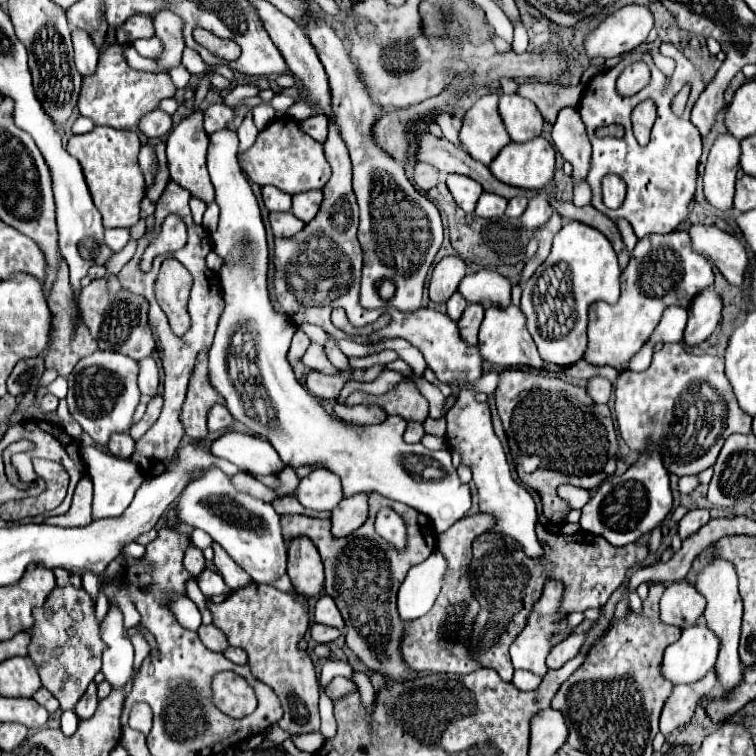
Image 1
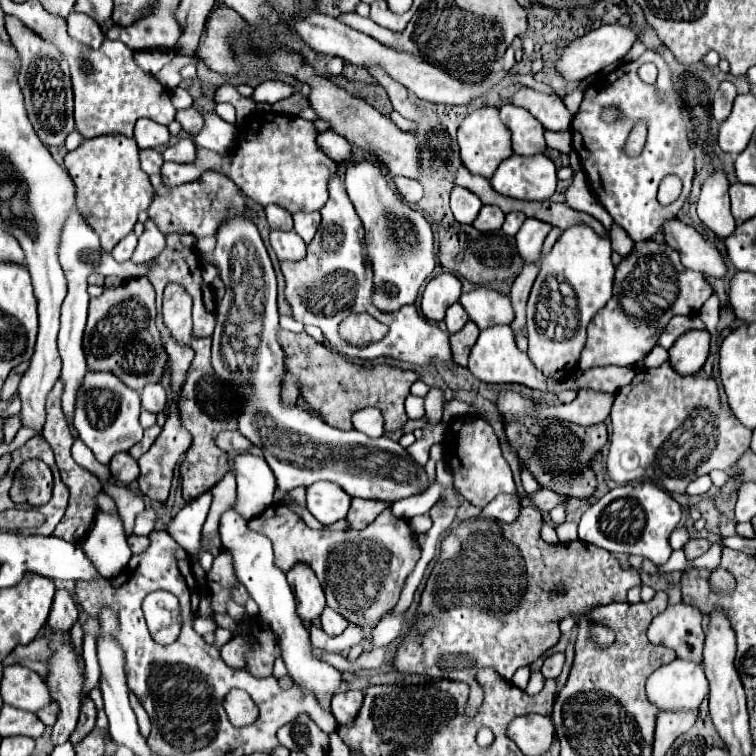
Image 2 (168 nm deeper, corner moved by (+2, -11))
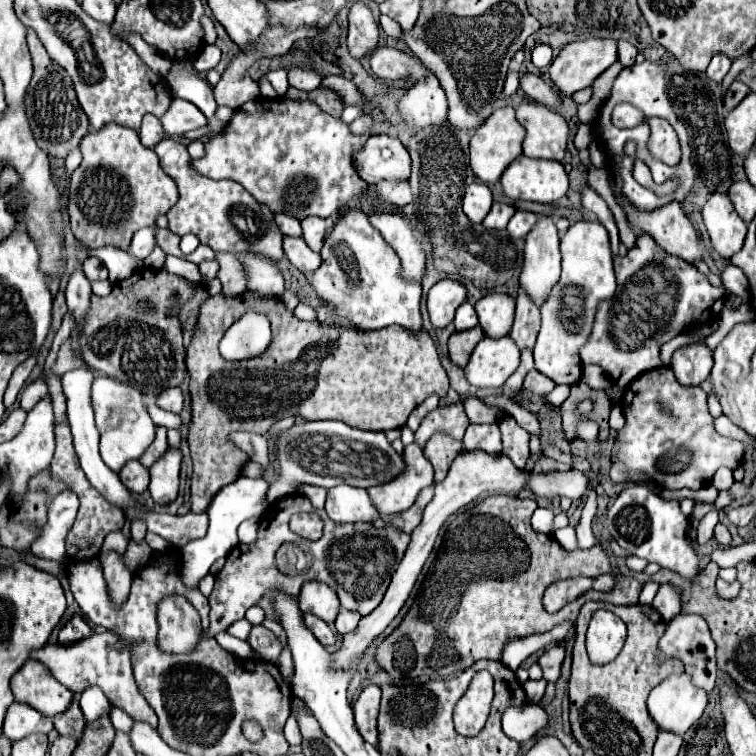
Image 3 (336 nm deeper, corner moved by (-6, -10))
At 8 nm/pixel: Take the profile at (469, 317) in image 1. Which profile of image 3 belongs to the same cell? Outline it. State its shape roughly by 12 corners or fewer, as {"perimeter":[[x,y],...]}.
{"perimeter":[[480,326],[454,332],[448,340],[450,360],[466,366],[484,338]]}

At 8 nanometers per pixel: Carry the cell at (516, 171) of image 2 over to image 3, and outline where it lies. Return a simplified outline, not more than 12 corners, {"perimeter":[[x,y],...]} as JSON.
{"perimeter":[[516,158],[500,178],[512,200],[556,204],[560,162]]}

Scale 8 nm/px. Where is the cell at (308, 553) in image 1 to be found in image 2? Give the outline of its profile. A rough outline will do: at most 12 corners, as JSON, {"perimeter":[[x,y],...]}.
{"perimeter":[[300,563],[286,577],[300,619],[314,621],[326,607],[322,585]]}

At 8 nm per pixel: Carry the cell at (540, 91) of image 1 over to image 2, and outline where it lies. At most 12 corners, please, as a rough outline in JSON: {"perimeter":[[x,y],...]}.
{"perimeter":[[546,131],[546,143],[560,153],[572,153],[571,132]]}

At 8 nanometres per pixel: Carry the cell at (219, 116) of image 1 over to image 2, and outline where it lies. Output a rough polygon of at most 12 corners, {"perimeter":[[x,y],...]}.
{"perimeter":[[192,107],[176,111],[174,119],[188,135],[204,127],[202,115]]}

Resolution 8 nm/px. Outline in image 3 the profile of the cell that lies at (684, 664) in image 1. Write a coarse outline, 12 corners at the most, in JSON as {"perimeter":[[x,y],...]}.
{"perimeter":[[686,672],[670,674],[648,698],[658,728],[684,734],[708,694]]}

